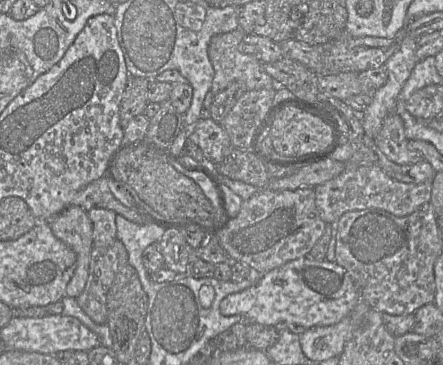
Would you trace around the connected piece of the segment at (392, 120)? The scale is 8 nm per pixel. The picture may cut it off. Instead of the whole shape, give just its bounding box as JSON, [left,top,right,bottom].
[375,112,424,165]

